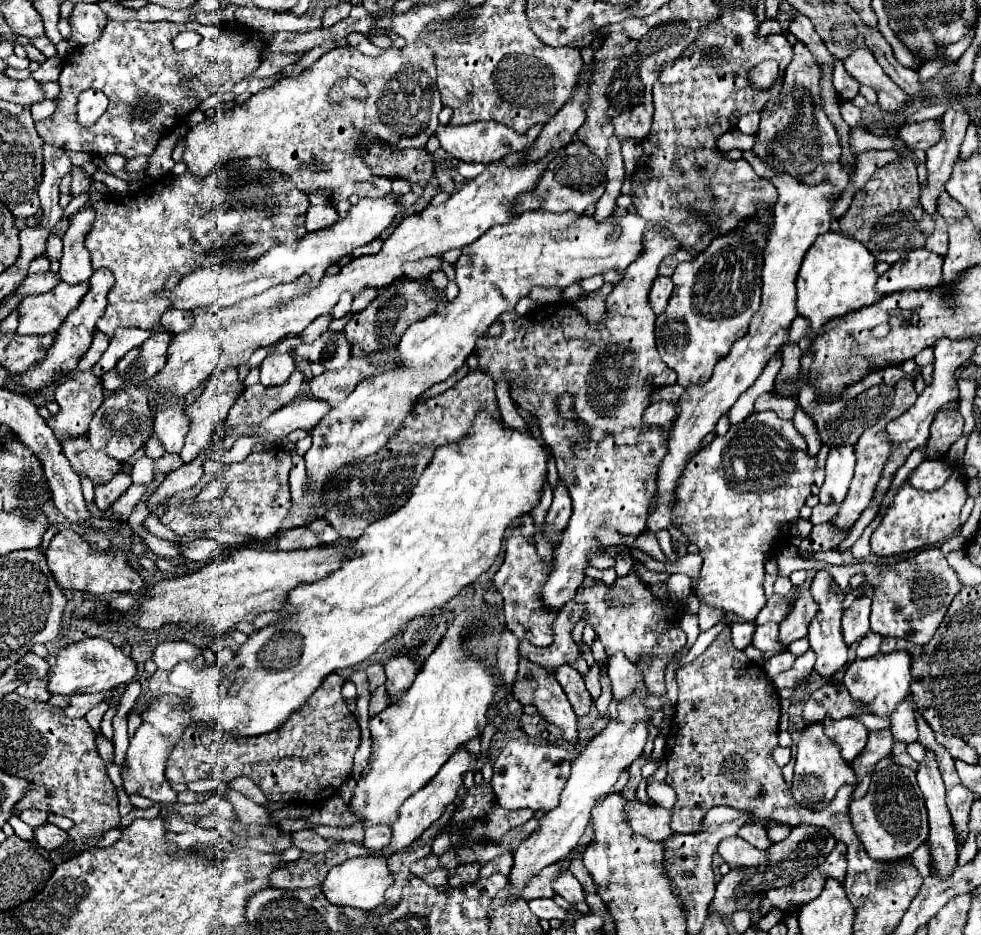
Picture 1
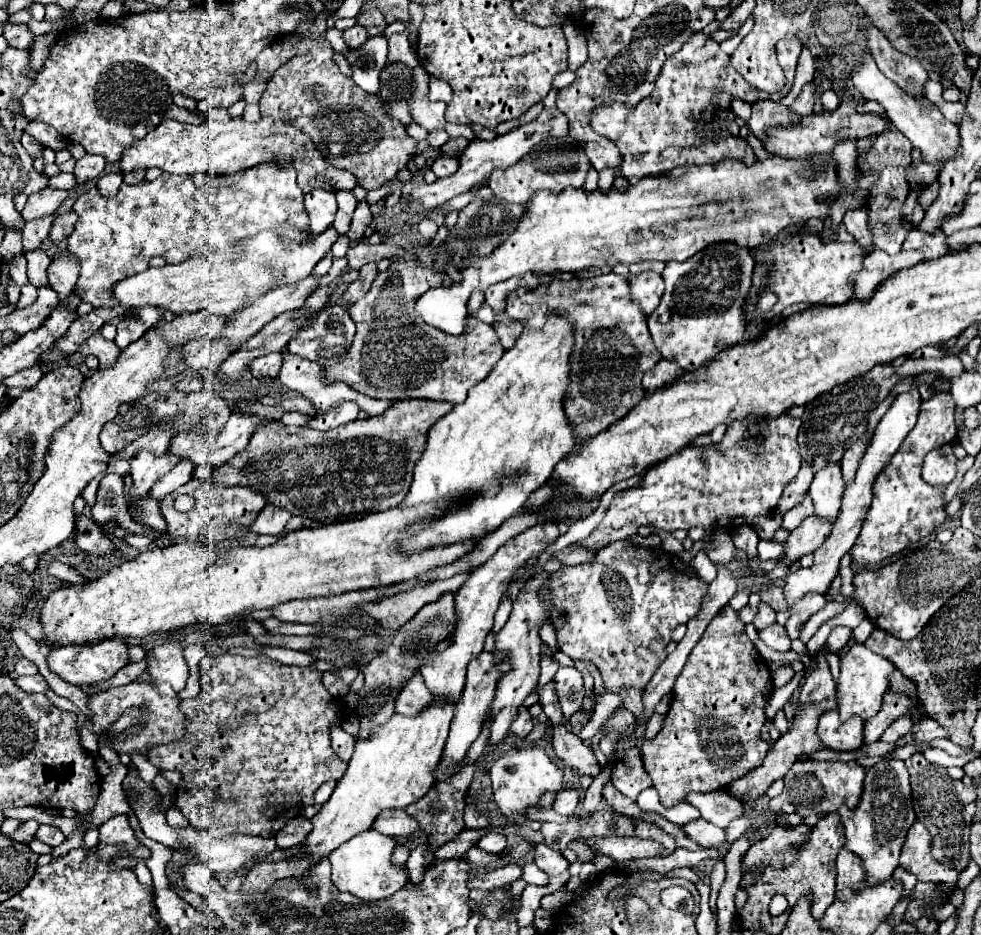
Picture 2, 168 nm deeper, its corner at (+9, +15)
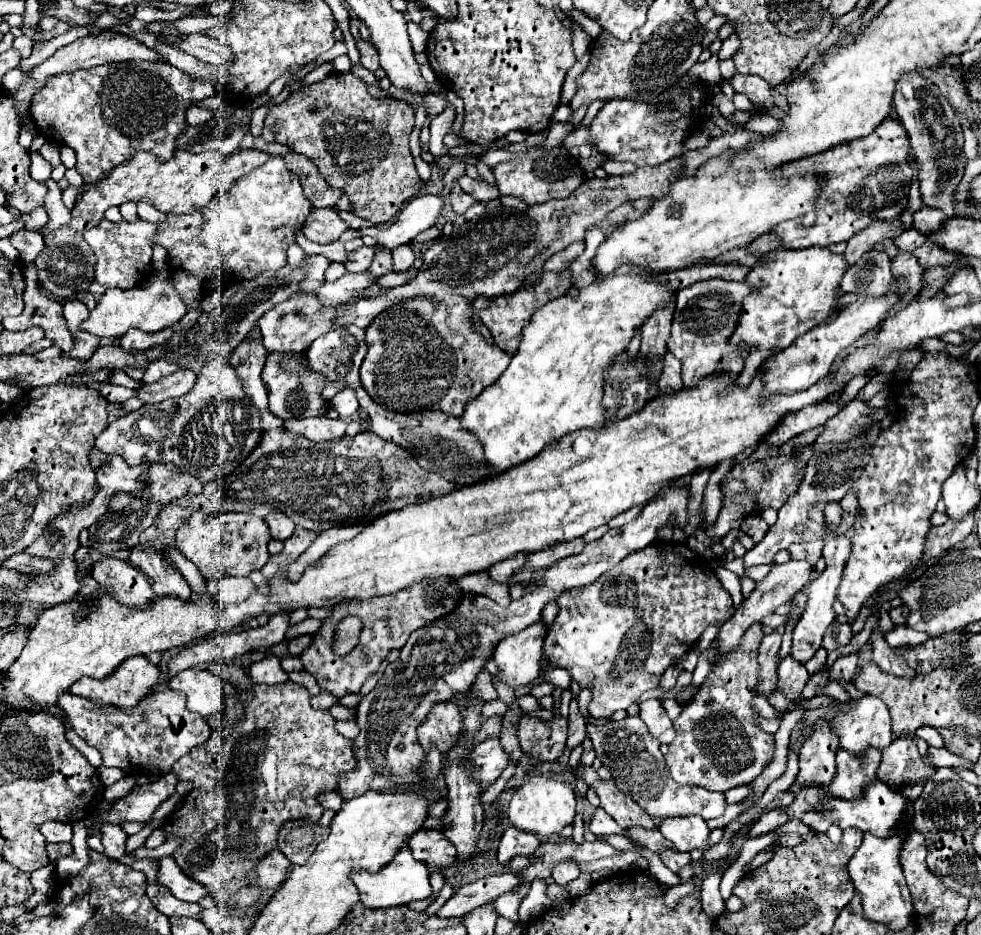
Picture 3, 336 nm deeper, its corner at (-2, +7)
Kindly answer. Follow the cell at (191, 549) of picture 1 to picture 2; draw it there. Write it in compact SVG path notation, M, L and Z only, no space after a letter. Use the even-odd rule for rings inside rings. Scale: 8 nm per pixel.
M115 473L105 475L97 491L97 503L91 509L93 519L99 524L111 522L131 533L141 533L143 525L133 523L127 510L127 499L123 489L125 485L121 475L115 475Z

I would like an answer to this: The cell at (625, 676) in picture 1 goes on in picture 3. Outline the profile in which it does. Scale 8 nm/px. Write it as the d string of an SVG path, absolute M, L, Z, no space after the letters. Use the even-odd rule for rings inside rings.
M652 699L652 703L650 701L644 701L644 705L640 707L640 719L646 723L648 731L660 743L672 743L674 741L672 721L670 721L668 713L664 711L664 707L662 707L662 703L658 699Z

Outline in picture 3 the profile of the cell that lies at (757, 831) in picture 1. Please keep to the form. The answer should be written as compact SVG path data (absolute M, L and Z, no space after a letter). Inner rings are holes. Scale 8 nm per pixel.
M628 715L620 721L600 721L600 723L588 723L586 727L588 737L594 743L596 755L602 759L606 767L612 769L614 783L622 793L628 797L634 797L646 813L658 819L666 817L690 817L698 815L706 821L716 819L724 815L726 811L726 797L724 793L714 793L696 785L676 785L670 777L670 771L666 767L664 755L658 749L660 743L650 737L646 725L642 725L642 719L638 715Z

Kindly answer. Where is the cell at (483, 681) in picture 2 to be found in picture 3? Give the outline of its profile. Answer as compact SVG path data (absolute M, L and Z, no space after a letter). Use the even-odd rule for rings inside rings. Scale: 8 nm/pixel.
M542 621L514 633L498 643L492 659L496 661L500 673L496 679L510 689L528 685L538 677L540 671L540 651L546 637L546 625Z

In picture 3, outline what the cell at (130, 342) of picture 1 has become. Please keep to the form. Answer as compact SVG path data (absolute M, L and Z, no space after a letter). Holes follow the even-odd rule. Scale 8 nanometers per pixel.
M114 369L110 373L110 379L108 381L114 383L114 385L122 385L122 387L136 387L136 381L128 373L124 373L122 369Z

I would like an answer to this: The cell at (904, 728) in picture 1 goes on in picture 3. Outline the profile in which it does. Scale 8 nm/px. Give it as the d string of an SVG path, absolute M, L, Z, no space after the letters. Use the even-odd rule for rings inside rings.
M894 739L890 747L882 751L882 763L876 777L890 785L896 793L902 793L910 801L916 801L922 793L926 779L934 773L934 767L922 763L914 739Z

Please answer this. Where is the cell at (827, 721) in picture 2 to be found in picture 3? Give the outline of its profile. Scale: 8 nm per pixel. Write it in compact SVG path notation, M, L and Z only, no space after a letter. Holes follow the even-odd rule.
M838 749L836 753L836 775L826 787L826 793L840 799L856 799L862 795L862 787L876 779L876 769L880 765L880 751L868 749L866 757L854 757Z

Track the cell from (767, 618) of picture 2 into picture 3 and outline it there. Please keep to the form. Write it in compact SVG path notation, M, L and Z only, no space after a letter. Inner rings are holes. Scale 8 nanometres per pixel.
M772 631L768 635L764 635L762 643L760 643L760 649L758 649L758 663L760 663L760 677L762 677L762 683L758 687L758 693L760 695L766 695L770 693L776 683L778 683L778 675L776 675L776 669L778 669L778 649L780 649L780 641L782 641L782 635L778 631Z

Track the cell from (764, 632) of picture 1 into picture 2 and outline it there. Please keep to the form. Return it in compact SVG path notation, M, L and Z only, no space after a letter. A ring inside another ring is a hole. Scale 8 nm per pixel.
M777 623L763 629L763 631L759 631L759 637L773 651L781 651L781 653L791 651L791 639L785 635L785 629L781 625L777 625Z

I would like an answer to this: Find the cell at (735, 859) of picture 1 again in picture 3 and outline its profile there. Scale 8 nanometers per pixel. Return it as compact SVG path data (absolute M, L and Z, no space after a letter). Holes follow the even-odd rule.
M672 817L660 823L662 835L680 851L708 851L710 829L702 817Z

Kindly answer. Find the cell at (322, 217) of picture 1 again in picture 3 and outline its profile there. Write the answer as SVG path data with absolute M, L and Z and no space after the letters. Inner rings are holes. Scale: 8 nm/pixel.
M316 207L306 217L302 233L320 245L334 243L348 229L346 221L340 219L336 207Z

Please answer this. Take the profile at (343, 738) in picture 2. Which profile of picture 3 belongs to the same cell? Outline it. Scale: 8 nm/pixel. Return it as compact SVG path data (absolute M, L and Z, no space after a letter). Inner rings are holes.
M340 703L334 705L334 707L330 707L328 711L336 717L336 721L354 721L356 719L356 711L352 707L344 707Z

